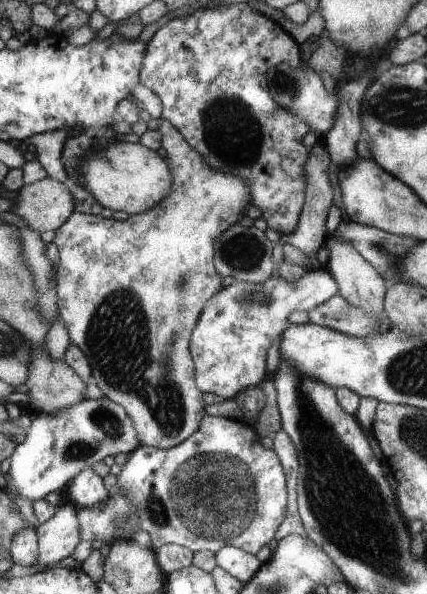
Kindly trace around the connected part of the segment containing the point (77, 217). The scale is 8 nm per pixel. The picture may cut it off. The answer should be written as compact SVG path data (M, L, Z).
M163 119L158 128L162 135L162 153L167 157L168 164L172 166L174 177L173 187L170 192L160 201L160 204L153 206L149 211L142 214L135 214L127 221L120 222L113 219L106 219L103 216L91 216L73 212L69 219L54 231L54 242L59 251L59 262L57 268L57 289L59 290L59 315L65 322L70 340L80 346L88 356L92 369L92 381L101 389L105 398L124 406L129 417L132 418L139 434L140 443L155 449L167 449L179 445L188 437L191 437L201 425L205 415L206 405L203 402L202 391L196 385L195 359L191 354L191 337L199 319L204 305L220 291L221 275L217 273L214 264L215 244L220 235L223 235L230 227L241 224L241 219L247 216L249 209L253 207L252 189L247 180L234 173L225 170L215 169L202 156L197 149L185 141L184 134L180 132L170 121Z

